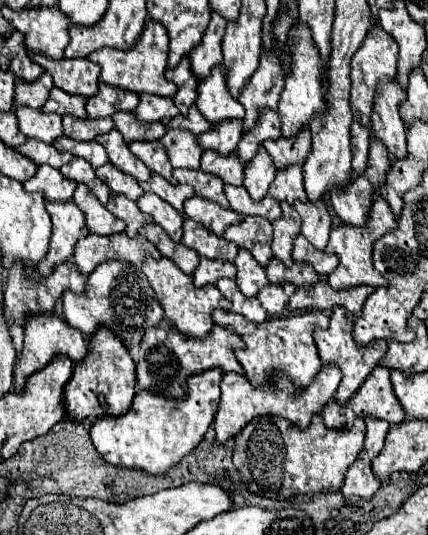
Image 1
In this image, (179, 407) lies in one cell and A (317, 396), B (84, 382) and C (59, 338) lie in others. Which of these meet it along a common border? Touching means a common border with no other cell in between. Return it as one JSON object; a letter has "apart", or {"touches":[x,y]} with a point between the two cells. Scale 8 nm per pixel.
{"A":{"touches":[220,397]},"B":{"touches":[118,414]},"C":"apart"}

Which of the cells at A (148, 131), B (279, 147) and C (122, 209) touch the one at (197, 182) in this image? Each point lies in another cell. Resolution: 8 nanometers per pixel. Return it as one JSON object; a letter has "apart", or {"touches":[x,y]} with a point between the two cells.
{"A":"apart","B":"apart","C":"apart"}

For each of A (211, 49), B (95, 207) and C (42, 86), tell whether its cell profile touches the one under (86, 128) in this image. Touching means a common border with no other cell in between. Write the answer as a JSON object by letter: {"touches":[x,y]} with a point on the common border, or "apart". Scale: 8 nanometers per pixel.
{"A":"apart","B":"apart","C":"apart"}

